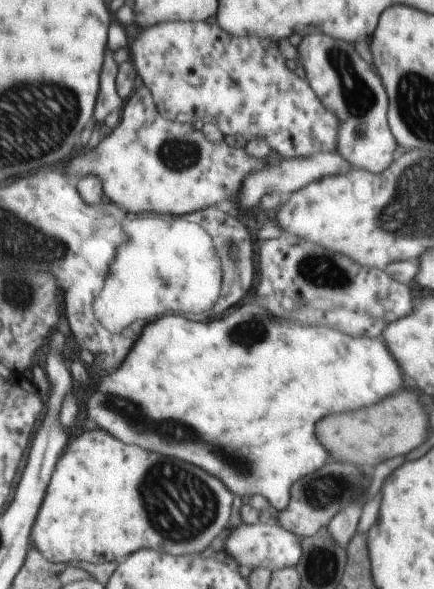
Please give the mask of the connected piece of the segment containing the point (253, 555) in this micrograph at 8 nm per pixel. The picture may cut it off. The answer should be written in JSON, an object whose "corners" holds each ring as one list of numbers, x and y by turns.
{"corners":[[261,520,256,524,238,522,227,534,222,553,226,553,239,567,252,570,262,568,271,572,278,569,294,568,301,556,301,538,271,520]]}

